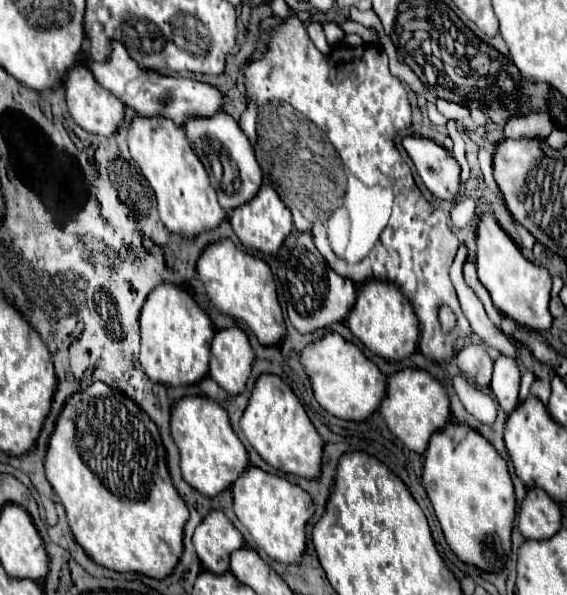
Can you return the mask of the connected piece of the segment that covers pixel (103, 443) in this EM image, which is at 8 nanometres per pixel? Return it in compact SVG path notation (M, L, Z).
M92 383L84 389L84 393L92 393L92 397L84 397L80 415L78 407L68 403L56 421L44 461L46 477L66 509L74 539L96 563L120 573L134 571L164 579L180 559L182 529L188 521L188 509L174 485L168 483L170 473L166 467L166 449L158 427L122 391L114 391L104 383Z

